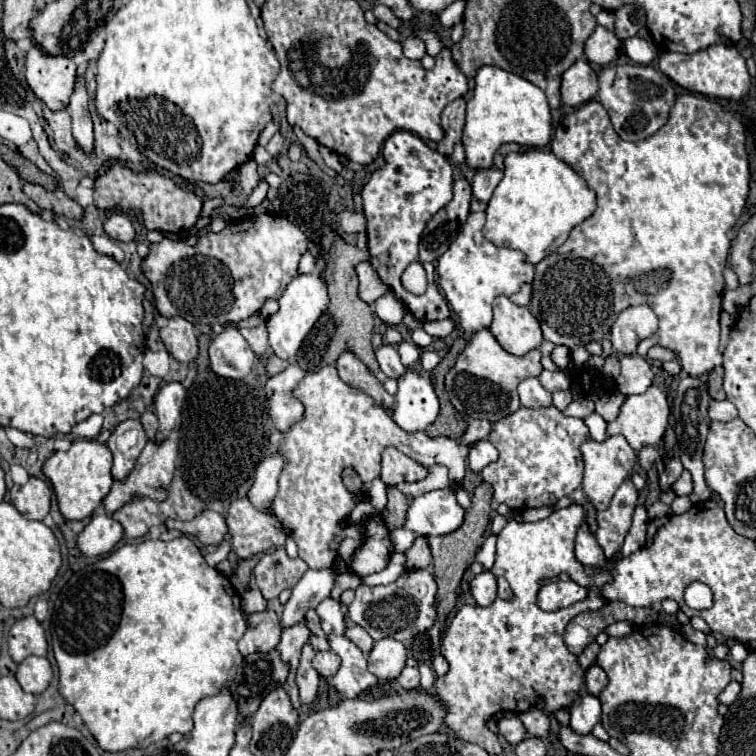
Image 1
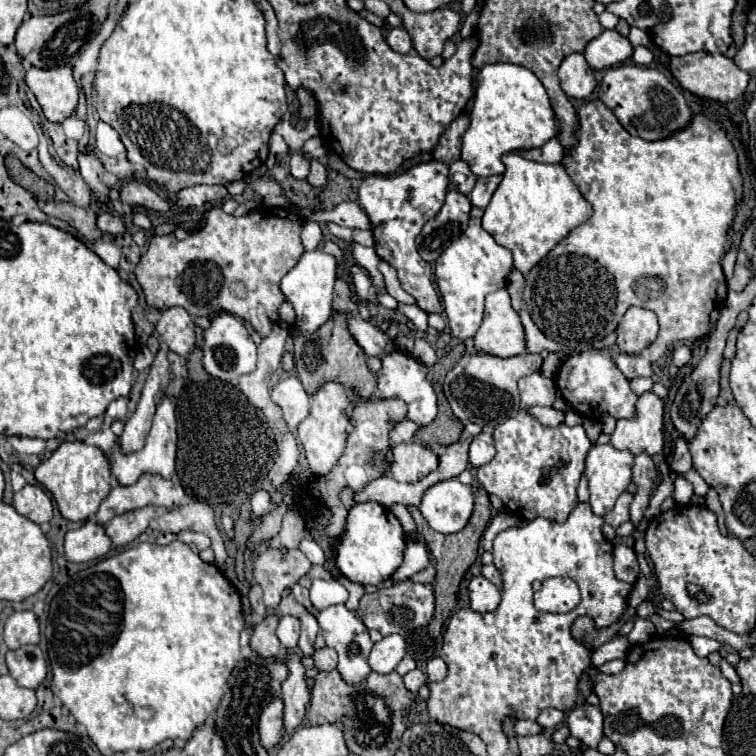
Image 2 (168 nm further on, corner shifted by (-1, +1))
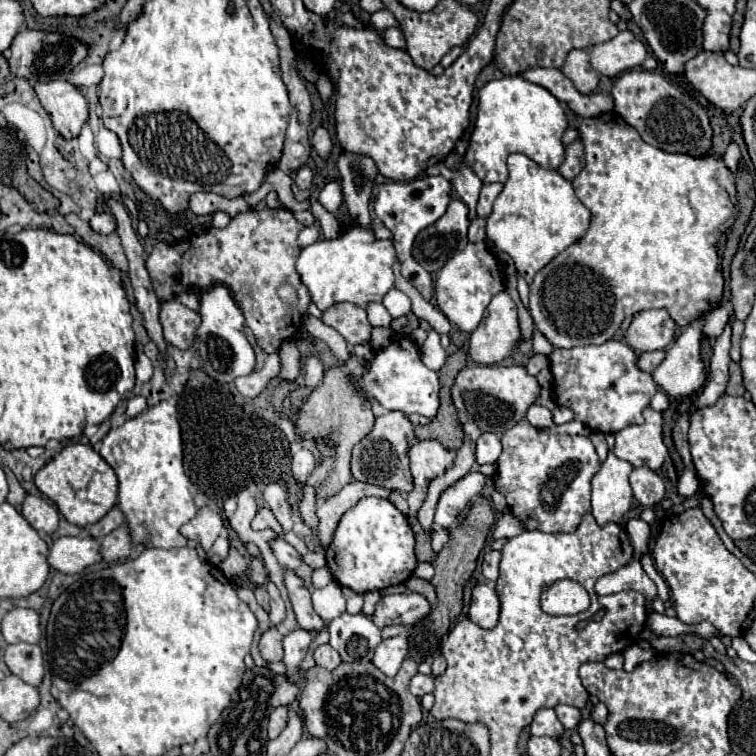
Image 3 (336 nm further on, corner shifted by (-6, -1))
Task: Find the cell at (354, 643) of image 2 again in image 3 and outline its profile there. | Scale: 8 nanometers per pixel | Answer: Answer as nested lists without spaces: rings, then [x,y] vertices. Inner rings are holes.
[[[343,613],[329,623],[329,645],[339,651],[345,663],[371,659],[375,647],[381,643],[381,631],[375,627],[371,617],[357,613]]]

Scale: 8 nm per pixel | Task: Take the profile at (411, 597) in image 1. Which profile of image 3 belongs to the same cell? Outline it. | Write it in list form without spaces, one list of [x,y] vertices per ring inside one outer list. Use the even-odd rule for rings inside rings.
[[[401,593],[401,595],[385,595],[375,605],[375,613],[371,615],[373,623],[383,629],[387,625],[415,625],[425,615],[429,615],[431,605],[421,593]]]

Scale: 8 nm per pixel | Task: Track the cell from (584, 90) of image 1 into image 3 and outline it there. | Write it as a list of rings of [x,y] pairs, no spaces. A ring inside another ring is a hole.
[[[573,49],[563,65],[563,75],[569,77],[579,93],[593,93],[599,83],[597,71],[589,65],[589,55],[581,49]]]

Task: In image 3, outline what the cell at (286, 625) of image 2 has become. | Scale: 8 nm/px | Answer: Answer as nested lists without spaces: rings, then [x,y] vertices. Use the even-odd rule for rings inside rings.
[[[299,627],[283,637],[283,651],[285,651],[283,663],[287,667],[287,677],[291,681],[299,681],[299,663],[303,661],[311,641],[313,641],[313,635]]]

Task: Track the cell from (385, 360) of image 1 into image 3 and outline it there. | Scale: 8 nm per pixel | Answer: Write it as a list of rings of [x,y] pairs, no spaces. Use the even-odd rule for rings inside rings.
[[[335,305],[333,309],[327,309],[323,313],[323,323],[335,327],[349,347],[363,345],[371,341],[371,323],[367,321],[367,313],[363,309],[357,309],[357,305]]]

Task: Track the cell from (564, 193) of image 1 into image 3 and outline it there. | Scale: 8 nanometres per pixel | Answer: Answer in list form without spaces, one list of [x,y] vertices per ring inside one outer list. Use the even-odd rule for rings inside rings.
[[[523,153],[509,155],[509,179],[487,217],[487,237],[499,251],[513,259],[519,275],[527,283],[531,283],[533,275],[557,253],[583,237],[587,229],[589,209],[575,195],[571,181],[567,181],[559,171],[543,169]]]

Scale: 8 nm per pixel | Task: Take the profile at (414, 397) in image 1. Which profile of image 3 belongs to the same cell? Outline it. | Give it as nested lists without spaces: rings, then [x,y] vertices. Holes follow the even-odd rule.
[[[395,337],[387,349],[375,353],[369,363],[369,371],[363,377],[363,389],[369,397],[377,399],[389,411],[403,411],[407,415],[417,413],[433,419],[439,409],[439,379],[437,373],[423,365],[417,345],[409,337]]]

